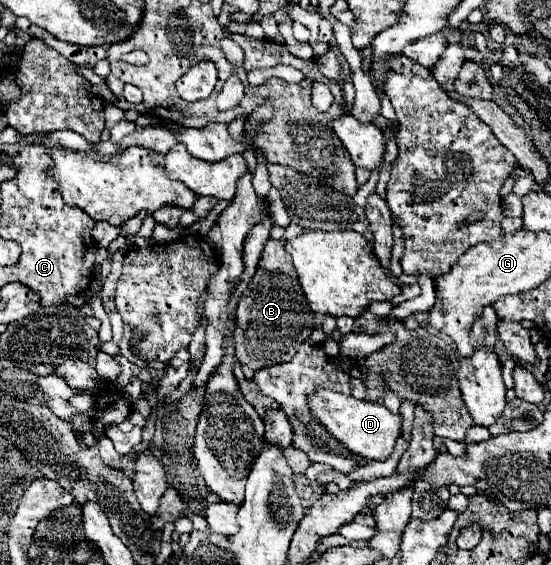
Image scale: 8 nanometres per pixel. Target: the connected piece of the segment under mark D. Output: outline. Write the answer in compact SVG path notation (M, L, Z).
M319 389L315 395L311 395L309 401L311 413L327 427L327 431L341 441L349 451L375 461L385 461L393 449L397 439L401 437L401 415L391 413L383 403L371 403L371 401L359 401L355 397Z

